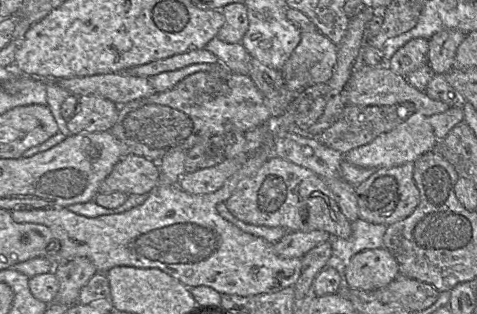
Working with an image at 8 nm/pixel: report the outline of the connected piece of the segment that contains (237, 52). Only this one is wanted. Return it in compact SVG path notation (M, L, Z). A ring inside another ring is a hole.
M216 36L204 49L213 53L229 73L248 75L252 57L241 43L225 43Z

